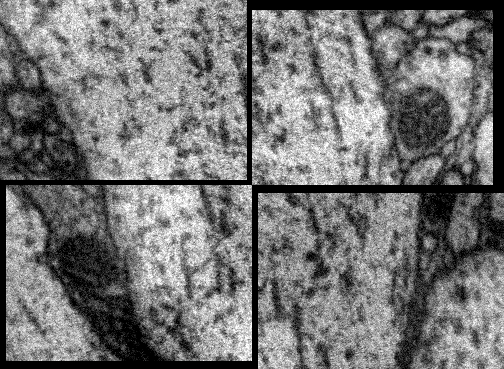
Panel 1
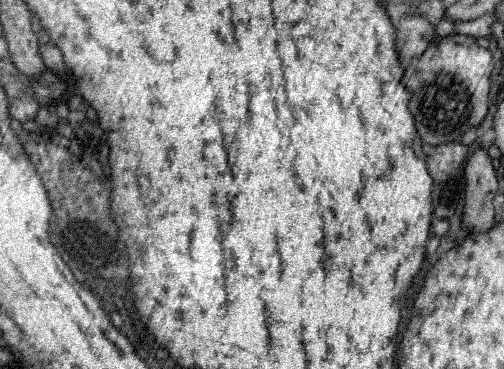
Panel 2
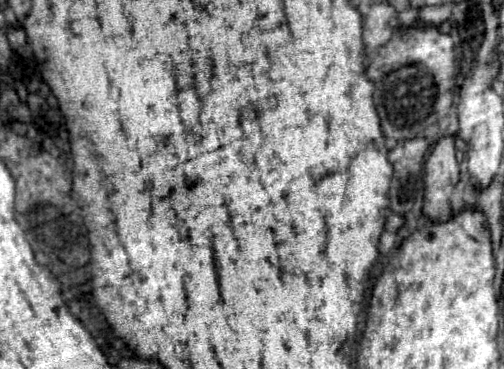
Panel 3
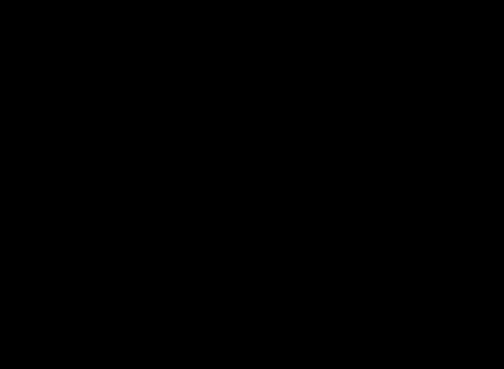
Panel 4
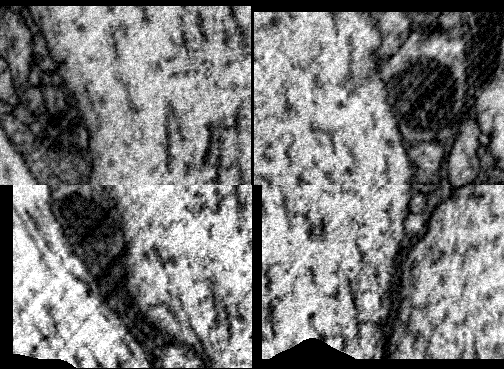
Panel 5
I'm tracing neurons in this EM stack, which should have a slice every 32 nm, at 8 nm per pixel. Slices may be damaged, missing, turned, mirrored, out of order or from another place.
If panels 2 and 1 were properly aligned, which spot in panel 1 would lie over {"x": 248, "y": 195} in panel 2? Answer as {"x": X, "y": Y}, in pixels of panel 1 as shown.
{"x": 240, "y": 198}

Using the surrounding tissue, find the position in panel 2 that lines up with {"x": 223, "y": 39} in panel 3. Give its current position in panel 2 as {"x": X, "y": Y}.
{"x": 259, "y": 50}

